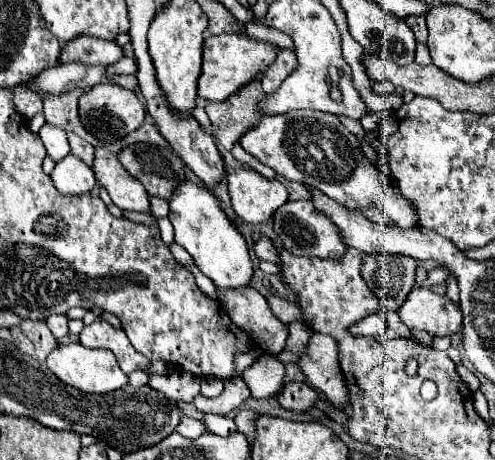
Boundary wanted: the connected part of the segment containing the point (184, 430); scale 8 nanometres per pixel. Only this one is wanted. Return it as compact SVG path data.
M182 417L180 423L178 423L178 429L176 429L176 431L178 431L180 435L184 435L184 437L198 437L198 435L206 433L202 421L198 421L198 419L190 419L190 417Z

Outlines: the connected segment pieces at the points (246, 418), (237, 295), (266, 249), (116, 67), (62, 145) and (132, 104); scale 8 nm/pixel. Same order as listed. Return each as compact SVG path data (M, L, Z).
M242 409L242 411L238 411L236 417L234 417L236 429L238 429L240 433L244 433L250 443L254 441L254 419L256 419L256 413L250 411L250 409Z
M252 287L240 289L218 289L220 307L228 313L228 317L246 331L260 347L266 347L268 353L278 355L286 349L288 329L280 323L270 307L268 301Z
M260 237L254 243L254 253L260 261L270 261L270 263L278 263L278 251L274 247L274 241L268 237Z
M122 57L118 63L110 65L106 75L134 75L138 71L138 65L134 61L134 57Z
M44 123L38 133L40 133L42 141L44 141L46 153L48 153L54 161L60 161L60 159L64 159L64 157L70 153L70 143L68 143L66 131L62 131L62 129L54 127L54 125Z
M102 81L80 95L78 113L80 113L84 129L88 133L92 133L96 139L106 141L106 143L112 143L112 141L126 137L128 133L138 129L144 121L144 105L134 95L134 91L124 89L116 83L108 83L108 81Z

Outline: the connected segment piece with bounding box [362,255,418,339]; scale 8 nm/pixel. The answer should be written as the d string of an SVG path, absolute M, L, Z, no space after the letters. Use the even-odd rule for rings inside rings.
M366 255L362 263L362 279L370 287L370 291L380 299L380 313L390 317L390 339L406 339L410 337L410 329L398 317L398 307L406 301L414 287L414 267L418 261L402 255Z

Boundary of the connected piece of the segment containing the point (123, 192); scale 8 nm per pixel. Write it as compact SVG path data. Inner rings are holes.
M98 147L94 159L94 173L98 185L102 185L112 203L124 211L138 211L138 213L152 213L150 211L150 195L142 187L138 179L134 179L118 161L118 155Z

